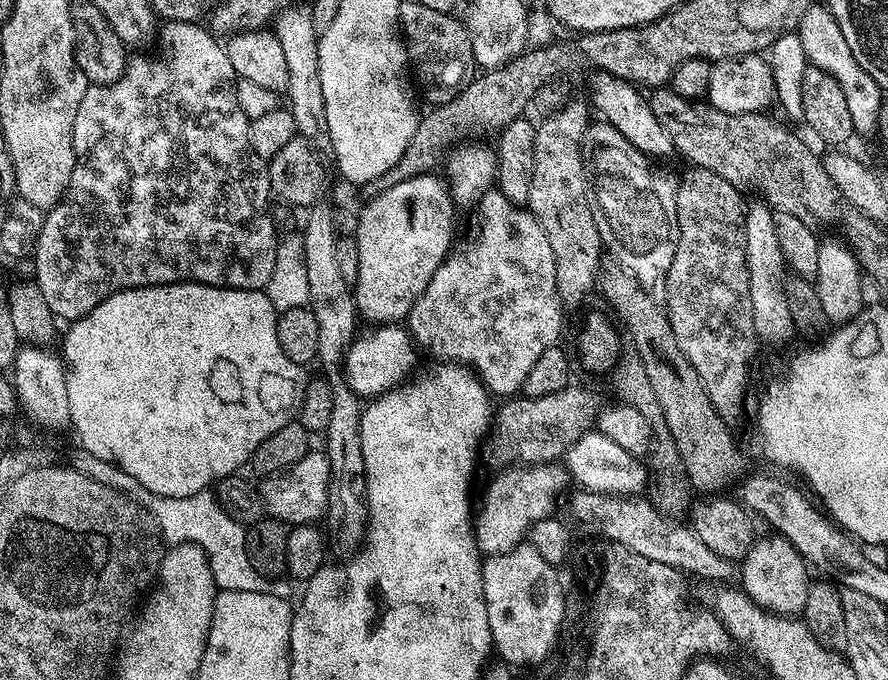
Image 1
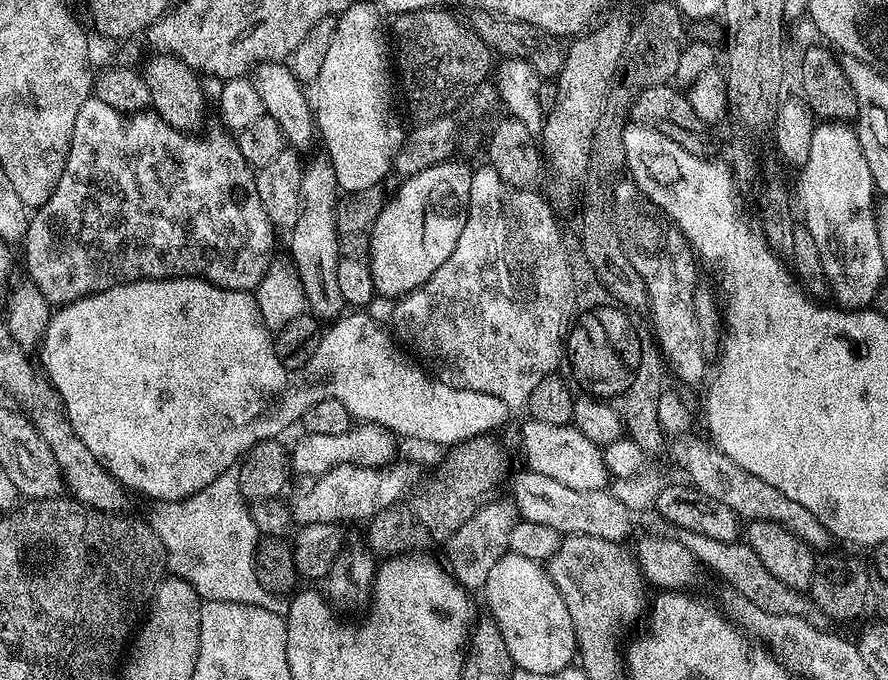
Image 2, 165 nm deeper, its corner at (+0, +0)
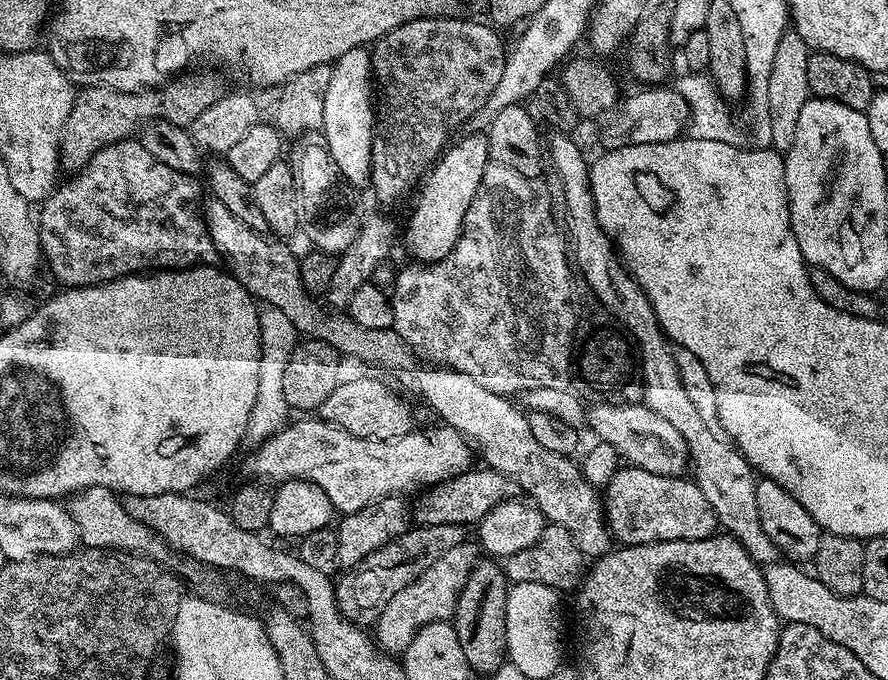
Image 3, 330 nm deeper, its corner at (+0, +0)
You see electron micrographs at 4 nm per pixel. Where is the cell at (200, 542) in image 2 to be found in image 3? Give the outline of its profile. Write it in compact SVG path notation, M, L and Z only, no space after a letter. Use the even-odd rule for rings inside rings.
M269 304L259 309L258 330L260 331L260 361L258 362L258 394L254 406L250 410L250 422L246 422L246 434L243 438L249 449L255 450L278 434L289 423L290 409L286 402L286 394L282 394L282 377L286 374L286 362L290 362L290 354L294 354L298 343L298 333L294 322Z

